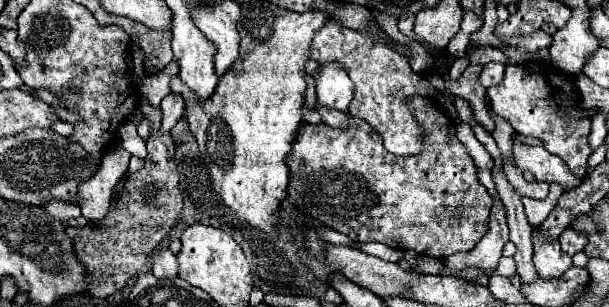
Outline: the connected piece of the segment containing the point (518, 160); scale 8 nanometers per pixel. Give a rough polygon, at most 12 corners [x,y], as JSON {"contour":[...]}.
{"contour":[[514,141],[514,163],[539,182],[582,183],[558,155]]}

